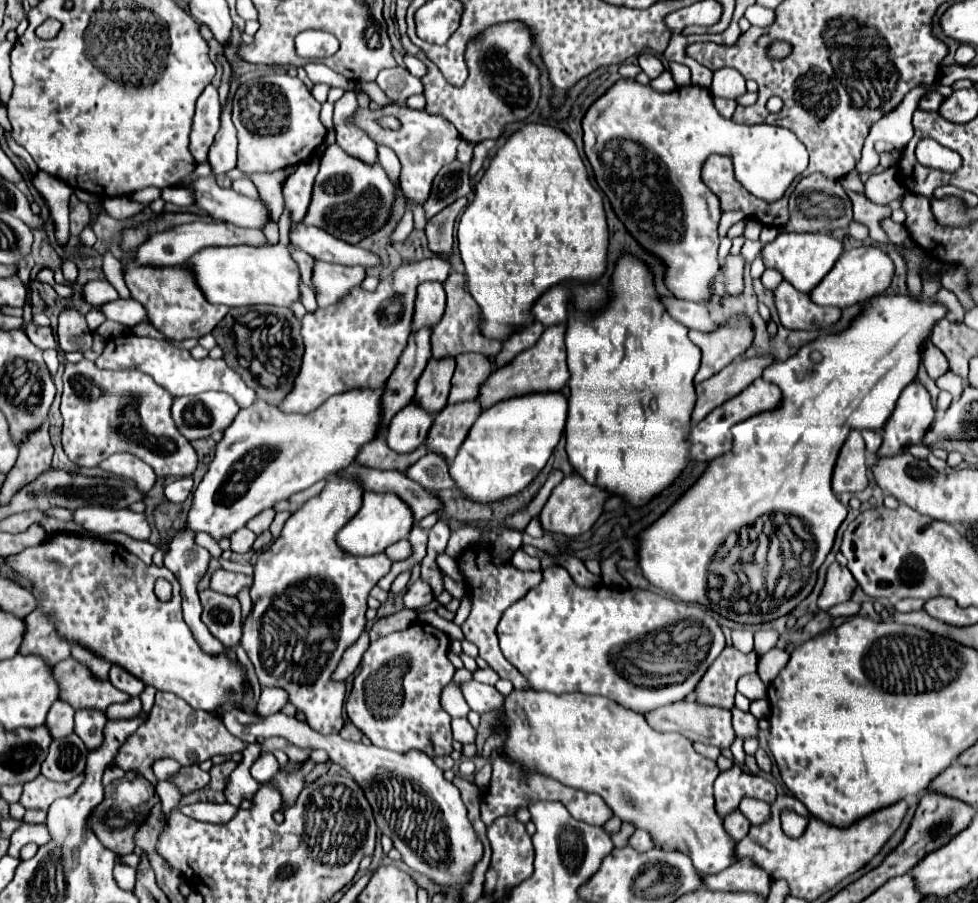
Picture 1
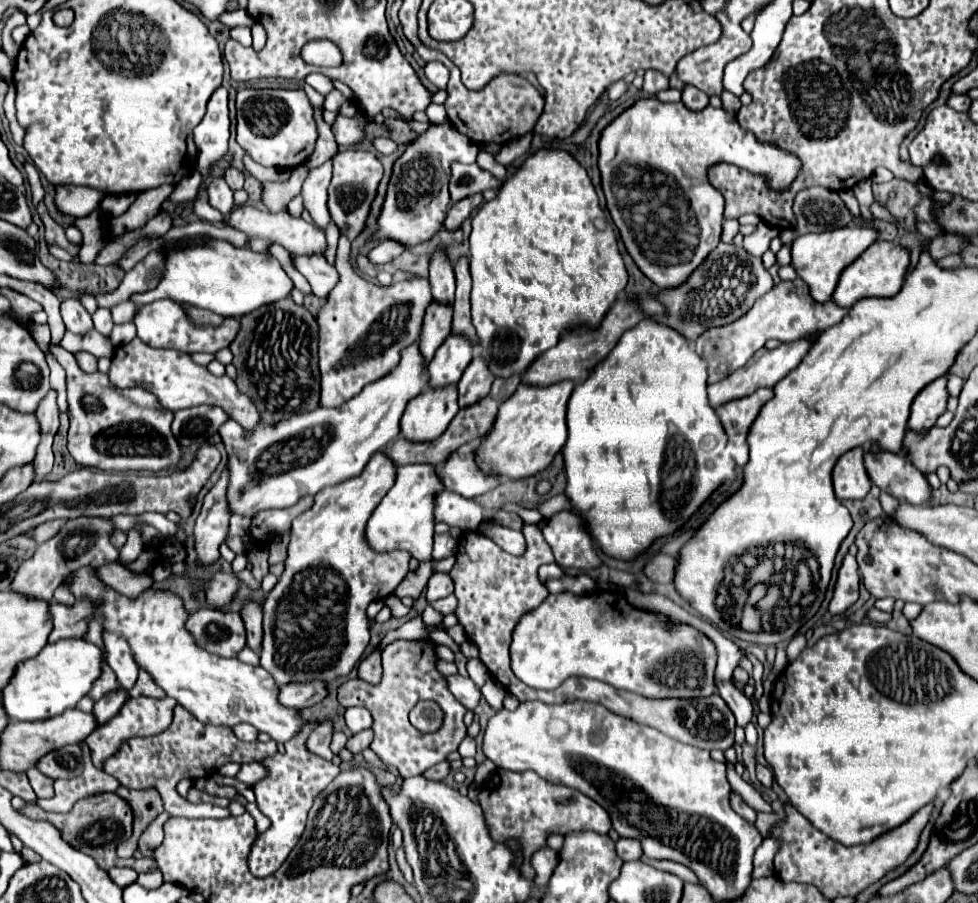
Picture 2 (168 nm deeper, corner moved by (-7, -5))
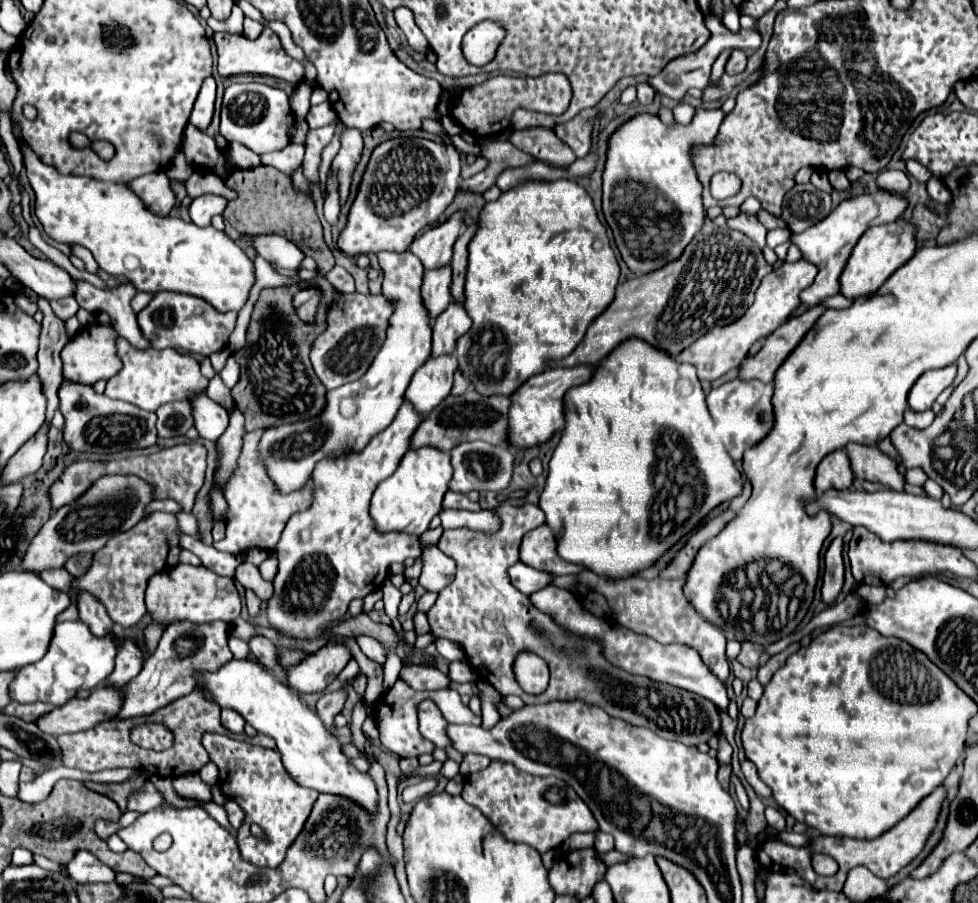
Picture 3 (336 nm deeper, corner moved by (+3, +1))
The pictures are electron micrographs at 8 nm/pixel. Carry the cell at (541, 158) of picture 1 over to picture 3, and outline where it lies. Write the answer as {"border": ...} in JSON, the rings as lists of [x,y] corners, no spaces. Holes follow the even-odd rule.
{"border":[[[522,180],[518,186],[514,186],[514,190],[502,192],[502,196],[496,202],[486,202],[484,208],[480,210],[478,216],[478,228],[474,238],[468,244],[468,272],[466,272],[466,288],[464,288],[464,308],[468,312],[468,316],[472,318],[472,328],[462,334],[462,338],[458,340],[458,348],[456,348],[456,356],[458,356],[458,364],[460,370],[464,370],[464,374],[470,376],[474,388],[480,394],[504,394],[510,396],[512,390],[516,390],[516,386],[520,386],[520,382],[524,382],[526,378],[530,378],[532,374],[538,374],[544,370],[544,362],[546,360],[560,360],[564,356],[568,356],[584,338],[590,322],[602,314],[606,310],[606,306],[612,302],[614,298],[614,288],[618,284],[618,276],[620,276],[620,268],[616,262],[616,256],[610,248],[608,236],[606,236],[606,228],[602,226],[602,222],[596,216],[592,198],[588,196],[588,192],[578,186],[574,180]]]}

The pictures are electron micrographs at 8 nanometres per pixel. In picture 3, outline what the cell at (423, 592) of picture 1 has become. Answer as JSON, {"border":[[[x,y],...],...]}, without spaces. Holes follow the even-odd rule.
{"border":[[[436,546],[424,548],[422,558],[424,558],[424,568],[418,578],[420,586],[428,592],[440,592],[456,576],[456,564],[452,562],[452,558],[444,556]]]}

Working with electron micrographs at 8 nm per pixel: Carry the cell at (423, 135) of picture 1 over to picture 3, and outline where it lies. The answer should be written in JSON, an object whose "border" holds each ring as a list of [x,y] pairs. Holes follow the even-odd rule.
{"border":[[[392,138],[376,146],[368,168],[364,172],[364,180],[360,184],[358,196],[350,208],[348,224],[338,238],[338,248],[348,256],[356,254],[378,254],[382,250],[388,252],[406,252],[412,244],[414,236],[424,228],[438,220],[438,216],[446,210],[446,206],[454,200],[460,184],[460,154],[454,146],[438,144],[428,138]]]}

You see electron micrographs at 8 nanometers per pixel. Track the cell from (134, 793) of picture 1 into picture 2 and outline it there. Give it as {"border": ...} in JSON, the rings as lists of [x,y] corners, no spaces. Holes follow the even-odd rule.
{"border":[[[102,792],[102,794],[92,794],[92,796],[86,796],[82,800],[78,800],[70,812],[64,812],[64,814],[56,814],[56,812],[46,812],[42,808],[38,808],[36,804],[27,804],[19,812],[34,820],[48,821],[62,834],[62,838],[72,846],[72,848],[78,848],[80,852],[86,852],[88,856],[92,856],[98,866],[102,870],[110,870],[114,866],[128,866],[128,868],[134,868],[136,872],[148,872],[150,868],[154,870],[154,864],[146,858],[142,860],[136,860],[136,858],[130,858],[130,860],[122,860],[116,856],[116,846],[124,840],[130,838],[130,832],[132,832],[132,810],[128,806],[126,800],[122,800],[120,796],[116,796],[114,792]]]}

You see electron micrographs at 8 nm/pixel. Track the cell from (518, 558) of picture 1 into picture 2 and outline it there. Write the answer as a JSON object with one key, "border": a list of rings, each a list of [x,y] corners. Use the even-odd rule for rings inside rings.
{"border":[[[486,518],[482,524],[480,524],[480,532],[484,536],[488,536],[490,540],[494,540],[502,550],[506,550],[508,554],[514,554],[514,556],[522,556],[524,550],[526,550],[526,542],[524,542],[524,536],[520,530],[512,530],[512,528],[506,528],[506,526],[500,526],[496,524],[492,518]]]}

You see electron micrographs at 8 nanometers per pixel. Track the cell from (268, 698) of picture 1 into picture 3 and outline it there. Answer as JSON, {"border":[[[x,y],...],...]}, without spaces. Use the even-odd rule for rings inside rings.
{"border":[[[340,644],[324,646],[310,658],[304,658],[300,664],[286,670],[284,682],[298,694],[322,692],[348,664],[352,658],[350,650]]]}

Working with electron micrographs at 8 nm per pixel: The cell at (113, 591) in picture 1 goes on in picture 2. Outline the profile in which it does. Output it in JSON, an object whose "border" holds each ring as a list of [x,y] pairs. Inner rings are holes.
{"border":[[[80,568],[72,574],[72,592],[74,596],[90,596],[94,600],[100,600],[102,606],[102,614],[104,614],[104,628],[116,634],[126,636],[128,644],[132,646],[134,658],[138,662],[140,668],[146,668],[152,678],[156,680],[156,684],[170,696],[176,698],[180,706],[184,706],[186,710],[190,710],[200,722],[208,722],[208,724],[224,724],[224,726],[236,726],[240,722],[248,722],[252,724],[258,732],[266,732],[270,734],[270,738],[278,744],[286,744],[288,740],[292,740],[302,726],[306,724],[306,720],[302,718],[300,710],[294,708],[286,708],[278,702],[278,692],[280,686],[276,684],[276,680],[270,676],[270,672],[266,672],[262,666],[252,666],[252,664],[244,664],[238,658],[220,658],[216,654],[210,654],[206,650],[202,650],[200,646],[196,646],[196,642],[192,640],[190,632],[186,630],[184,622],[188,618],[180,596],[170,594],[170,592],[154,592],[154,590],[146,590],[144,594],[140,594],[136,600],[130,600],[122,594],[118,594],[116,590],[112,590],[110,586],[102,584],[96,576],[94,576],[94,568]]]}

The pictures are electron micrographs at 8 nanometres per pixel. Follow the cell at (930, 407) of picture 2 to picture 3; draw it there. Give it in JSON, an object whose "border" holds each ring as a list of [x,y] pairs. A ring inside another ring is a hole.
{"border":[[[950,364],[950,366],[940,368],[940,370],[928,370],[926,374],[922,374],[908,394],[910,410],[914,410],[914,412],[930,410],[934,400],[938,398],[938,394],[946,386],[952,384],[954,376],[956,376],[956,364]]]}

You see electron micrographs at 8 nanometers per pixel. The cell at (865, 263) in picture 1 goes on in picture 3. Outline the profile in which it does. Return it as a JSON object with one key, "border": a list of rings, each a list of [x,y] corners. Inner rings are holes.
{"border":[[[896,220],[896,222],[866,230],[858,240],[858,244],[854,246],[850,260],[840,276],[840,294],[854,300],[858,296],[870,296],[878,292],[878,288],[892,276],[892,272],[912,258],[914,250],[916,250],[914,226],[908,222]]]}

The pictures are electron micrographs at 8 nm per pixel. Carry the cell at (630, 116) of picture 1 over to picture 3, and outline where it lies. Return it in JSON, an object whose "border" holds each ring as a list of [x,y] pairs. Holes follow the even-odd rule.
{"border":[[[696,108],[696,114],[688,126],[678,122],[666,126],[658,116],[642,112],[624,122],[608,138],[606,164],[602,174],[602,212],[608,226],[614,232],[614,242],[622,254],[622,260],[634,274],[650,274],[662,266],[678,260],[692,238],[702,230],[706,208],[702,200],[702,182],[692,164],[692,150],[696,146],[714,146],[718,128],[724,120],[720,108]]]}

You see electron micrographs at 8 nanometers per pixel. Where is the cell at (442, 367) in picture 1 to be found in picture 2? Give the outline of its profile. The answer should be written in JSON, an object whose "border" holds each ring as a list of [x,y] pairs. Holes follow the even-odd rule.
{"border":[[[450,334],[428,364],[430,386],[456,384],[474,356],[474,344],[462,334]]]}

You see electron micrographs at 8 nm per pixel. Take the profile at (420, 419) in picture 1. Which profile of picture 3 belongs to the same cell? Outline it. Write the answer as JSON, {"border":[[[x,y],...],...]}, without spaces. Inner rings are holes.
{"border":[[[428,358],[426,364],[414,374],[404,400],[408,400],[416,412],[430,414],[452,390],[452,374],[458,368],[456,358]]]}

